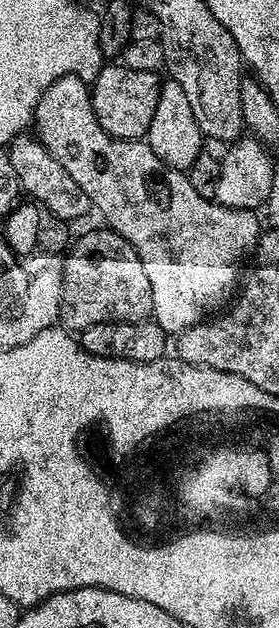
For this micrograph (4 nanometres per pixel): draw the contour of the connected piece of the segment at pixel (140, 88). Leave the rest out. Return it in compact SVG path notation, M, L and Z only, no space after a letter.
M121 65L103 66L102 72L92 80L90 87L96 121L100 121L102 128L113 139L142 139L148 133L148 125L152 125L162 85L163 80L156 71L128 69Z

